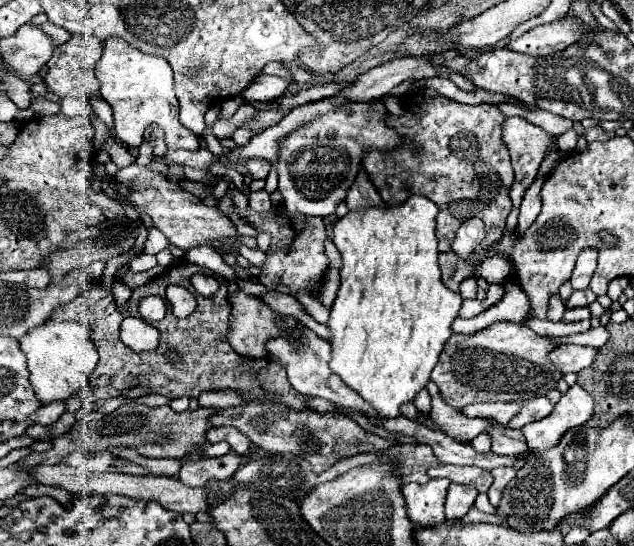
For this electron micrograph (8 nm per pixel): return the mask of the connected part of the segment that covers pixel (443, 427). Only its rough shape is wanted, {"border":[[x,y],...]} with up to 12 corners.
{"border":[[433,381],[430,417],[458,443],[470,443],[490,421],[448,407]]}

